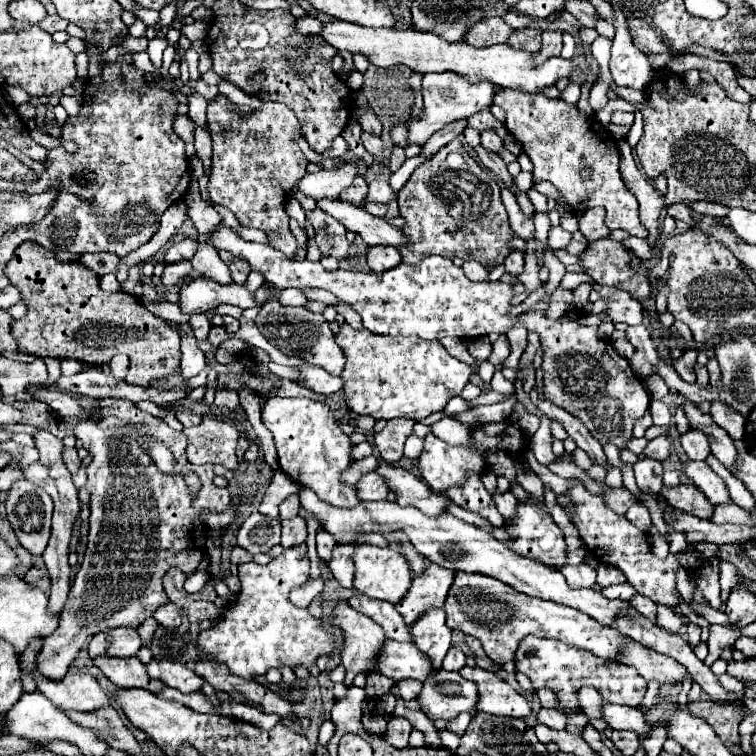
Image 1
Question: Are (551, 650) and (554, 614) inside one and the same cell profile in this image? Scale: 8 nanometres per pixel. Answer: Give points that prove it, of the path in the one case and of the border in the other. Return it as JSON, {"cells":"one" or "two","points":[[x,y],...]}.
{"cells":"two","points":[[514,660],[520,641],[528,635],[535,635],[536,637],[555,639],[568,645],[584,648],[586,651],[591,651],[602,659],[618,661]]}

